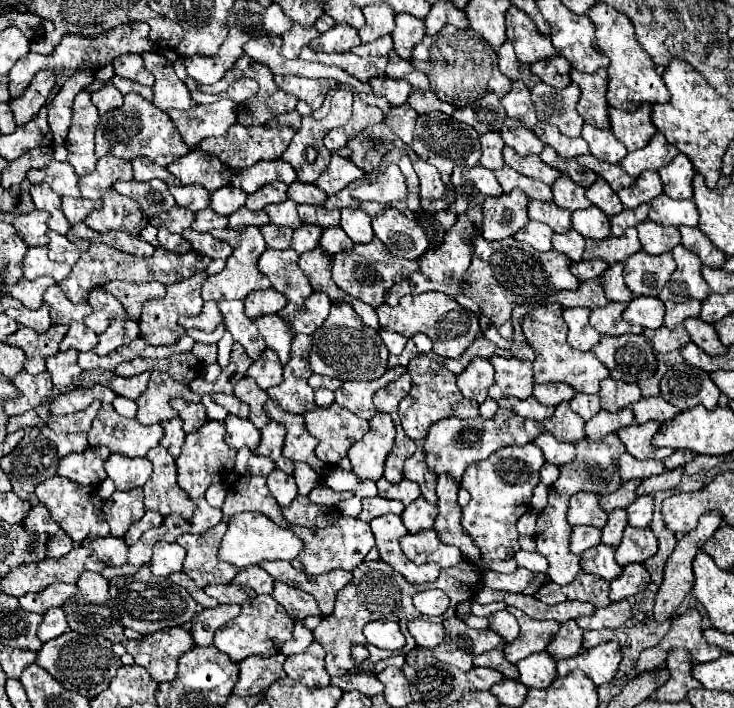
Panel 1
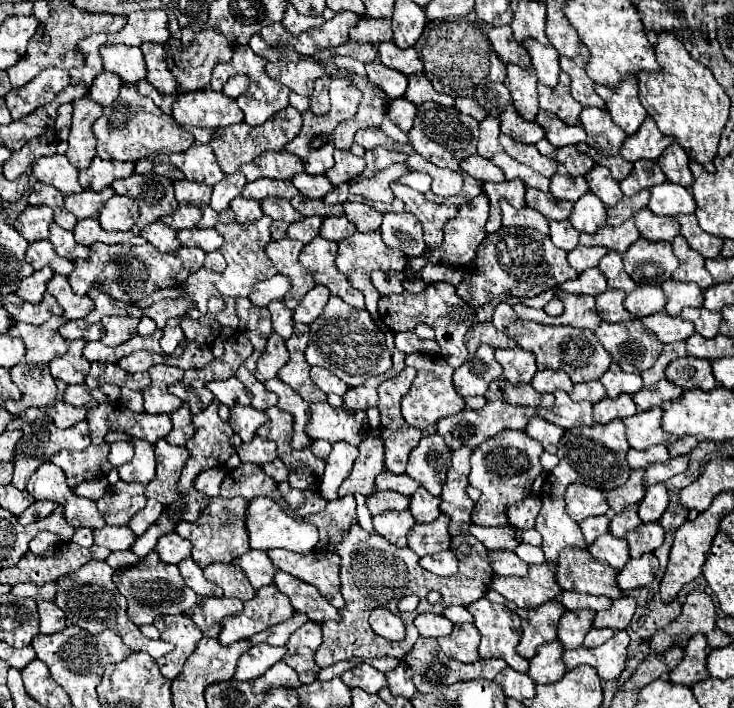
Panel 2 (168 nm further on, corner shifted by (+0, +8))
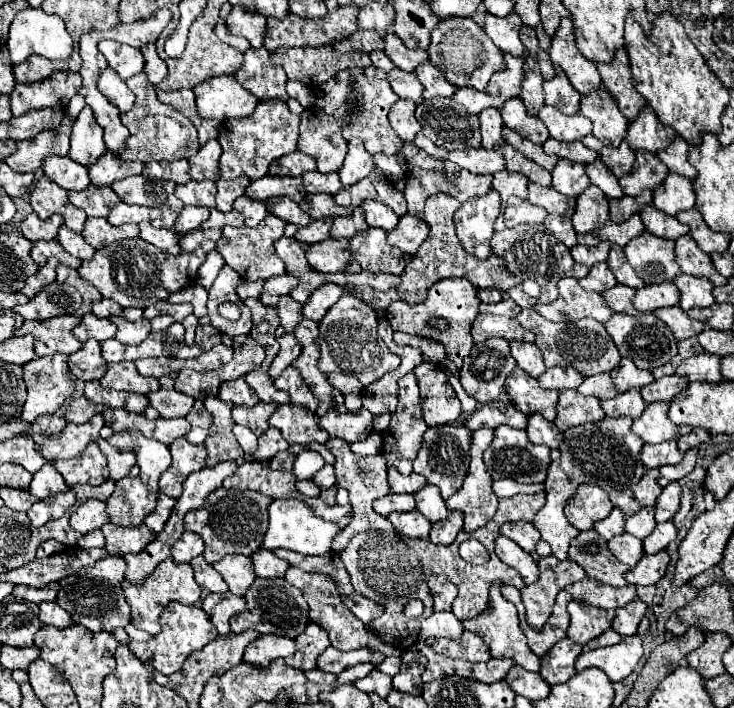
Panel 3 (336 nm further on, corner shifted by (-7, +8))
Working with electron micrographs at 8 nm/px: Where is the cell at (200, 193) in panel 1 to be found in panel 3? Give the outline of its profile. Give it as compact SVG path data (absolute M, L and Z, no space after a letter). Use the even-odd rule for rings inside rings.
M190 180L186 184L176 186L176 196L186 204L186 206L208 206L216 208L214 196L216 196L216 184L208 180Z

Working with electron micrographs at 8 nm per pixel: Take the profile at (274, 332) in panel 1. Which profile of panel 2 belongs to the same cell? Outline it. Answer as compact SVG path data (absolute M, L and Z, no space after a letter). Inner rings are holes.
M275 300L267 308L273 318L273 330L287 340L293 334L293 312L283 304L283 300Z

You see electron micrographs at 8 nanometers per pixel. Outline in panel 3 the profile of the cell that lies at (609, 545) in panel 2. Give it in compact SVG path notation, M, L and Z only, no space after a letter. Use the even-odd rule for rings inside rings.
M618 534L608 542L610 552L624 564L628 564L630 568L634 568L638 564L638 560L644 556L642 550L642 540L630 536L630 534Z

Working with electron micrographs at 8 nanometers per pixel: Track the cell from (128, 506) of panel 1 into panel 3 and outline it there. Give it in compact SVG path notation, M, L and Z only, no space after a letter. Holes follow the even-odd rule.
M122 478L116 482L116 490L106 500L106 512L112 524L140 526L156 506L158 492L150 492L140 478Z

